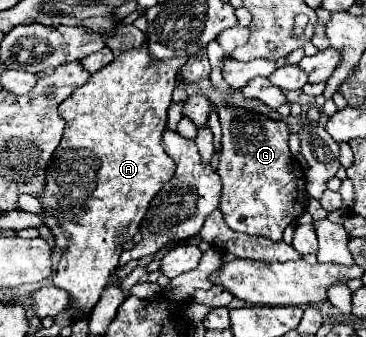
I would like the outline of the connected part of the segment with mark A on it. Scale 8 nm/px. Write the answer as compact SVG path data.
M138 17L133 25L145 34L144 44L139 49L121 53L107 67L93 73L83 87L73 91L73 95L59 105L59 115L67 121L67 125L47 169L45 197L39 199L43 205L41 217L53 231L57 247L63 247L63 259L57 265L53 285L71 295L69 307L77 309L73 319L85 319L97 305L109 275L119 265L123 243L131 241L139 233L139 225L151 199L161 191L175 171L173 159L161 147L161 135L165 131L167 109L177 83L177 71L185 59L153 59L148 49L146 17Z

